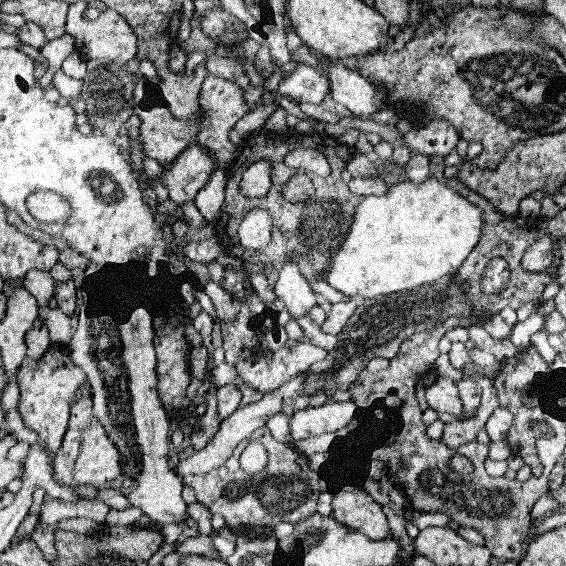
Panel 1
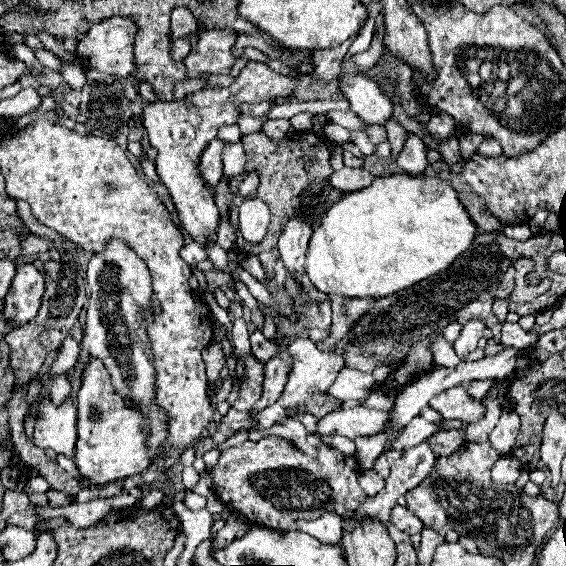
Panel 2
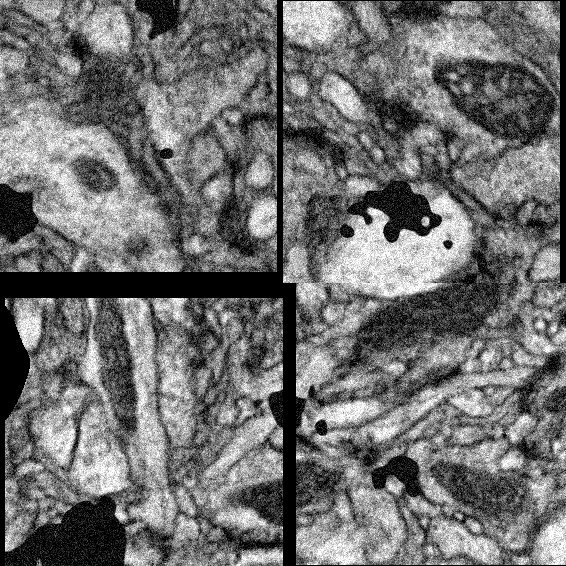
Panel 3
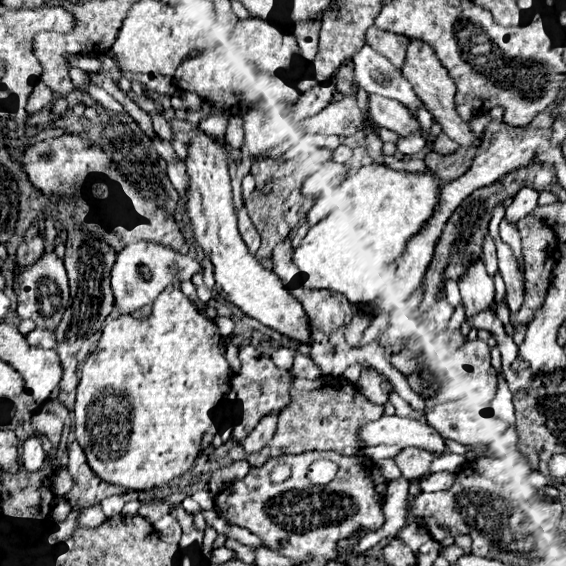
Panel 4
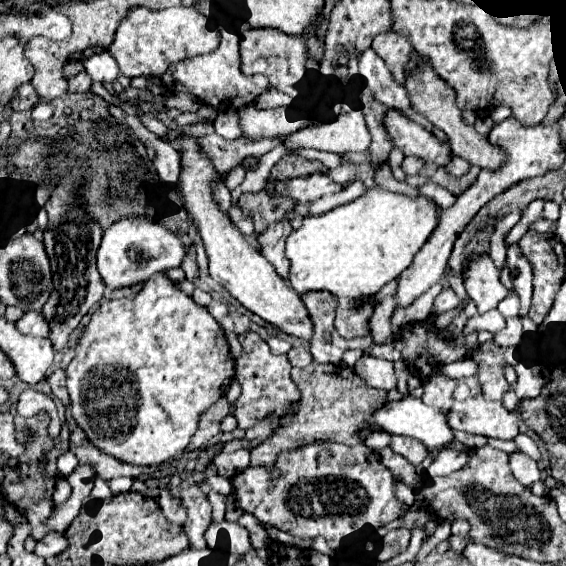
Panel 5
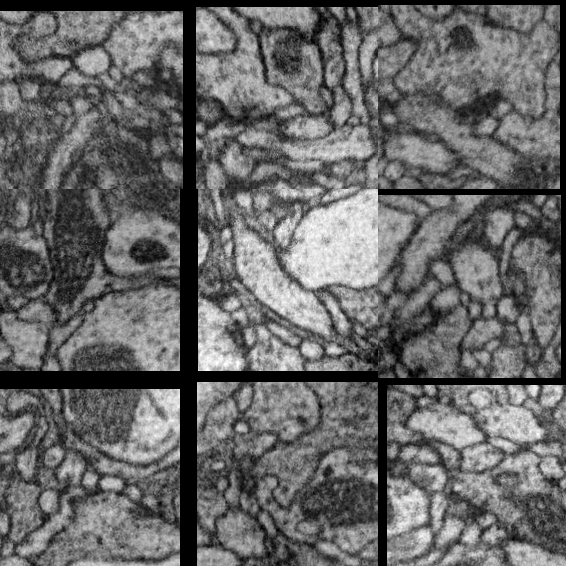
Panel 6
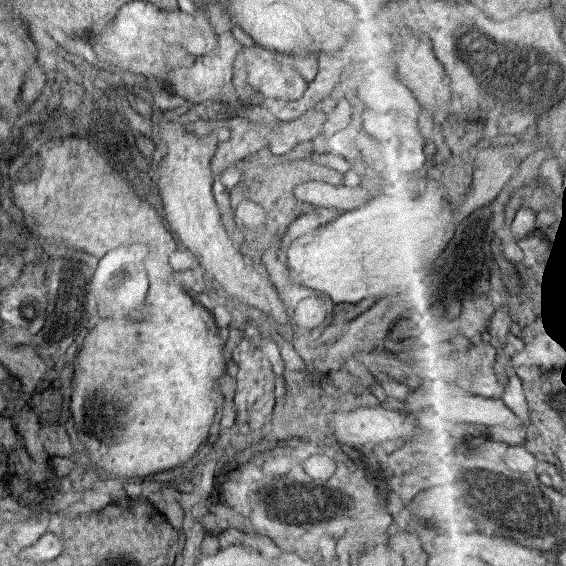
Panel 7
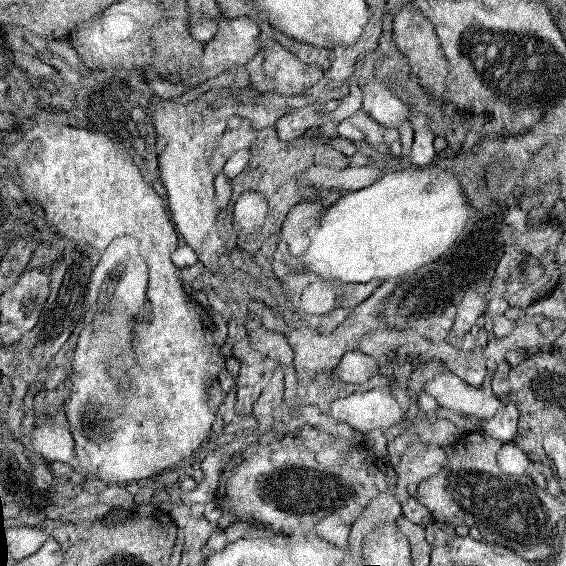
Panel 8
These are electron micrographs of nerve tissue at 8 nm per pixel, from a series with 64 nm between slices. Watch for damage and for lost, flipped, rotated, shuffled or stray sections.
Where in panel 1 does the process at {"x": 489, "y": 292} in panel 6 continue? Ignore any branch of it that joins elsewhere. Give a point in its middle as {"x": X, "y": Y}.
{"x": 459, "y": 352}

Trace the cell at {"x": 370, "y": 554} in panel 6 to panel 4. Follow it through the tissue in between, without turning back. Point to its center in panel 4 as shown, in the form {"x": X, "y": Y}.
{"x": 399, "y": 556}

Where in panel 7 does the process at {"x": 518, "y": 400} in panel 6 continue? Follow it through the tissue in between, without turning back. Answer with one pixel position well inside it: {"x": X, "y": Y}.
{"x": 473, "y": 372}

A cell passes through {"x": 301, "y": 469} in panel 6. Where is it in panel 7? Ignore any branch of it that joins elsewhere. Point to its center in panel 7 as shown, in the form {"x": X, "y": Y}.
{"x": 309, "y": 401}

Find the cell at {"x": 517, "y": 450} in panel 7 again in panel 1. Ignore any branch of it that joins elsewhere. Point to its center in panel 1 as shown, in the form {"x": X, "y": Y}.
{"x": 495, "y": 469}

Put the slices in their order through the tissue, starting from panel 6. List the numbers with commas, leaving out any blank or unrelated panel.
6, 5, 4, 7, 8, 2, 3, 1

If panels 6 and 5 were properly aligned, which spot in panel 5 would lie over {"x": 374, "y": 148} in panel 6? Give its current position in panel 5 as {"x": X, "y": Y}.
{"x": 376, "y": 138}

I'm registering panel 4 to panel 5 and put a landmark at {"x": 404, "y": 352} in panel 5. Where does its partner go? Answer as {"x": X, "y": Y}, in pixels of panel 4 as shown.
{"x": 412, "y": 367}

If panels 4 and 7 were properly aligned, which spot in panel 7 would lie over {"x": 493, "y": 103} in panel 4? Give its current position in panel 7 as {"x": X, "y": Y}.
{"x": 490, "y": 105}

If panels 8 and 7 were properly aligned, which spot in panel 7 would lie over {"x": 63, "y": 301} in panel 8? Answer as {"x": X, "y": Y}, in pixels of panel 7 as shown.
{"x": 62, "y": 309}

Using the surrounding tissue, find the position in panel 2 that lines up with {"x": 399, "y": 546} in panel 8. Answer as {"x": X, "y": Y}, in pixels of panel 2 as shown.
{"x": 387, "y": 553}

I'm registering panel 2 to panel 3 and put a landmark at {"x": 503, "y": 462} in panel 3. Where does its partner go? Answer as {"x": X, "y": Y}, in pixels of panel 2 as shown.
{"x": 494, "y": 474}

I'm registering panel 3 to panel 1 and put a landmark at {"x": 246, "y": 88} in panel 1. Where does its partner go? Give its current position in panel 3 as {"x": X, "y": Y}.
{"x": 238, "y": 70}

